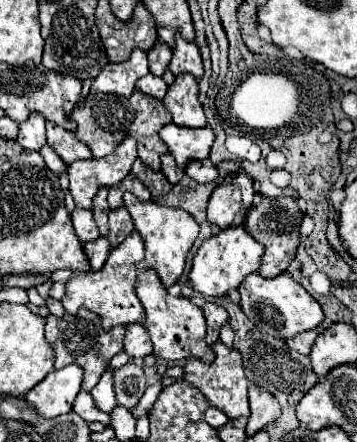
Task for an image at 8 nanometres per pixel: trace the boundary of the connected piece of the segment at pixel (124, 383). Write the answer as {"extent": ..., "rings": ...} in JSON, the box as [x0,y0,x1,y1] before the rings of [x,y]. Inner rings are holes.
{"extent":[113,362,147,410],"rings":[[[129,362],[129,364],[121,366],[119,370],[115,370],[113,378],[115,378],[117,404],[127,410],[133,410],[139,404],[145,388],[147,388],[143,368],[137,366],[135,362]]]}

